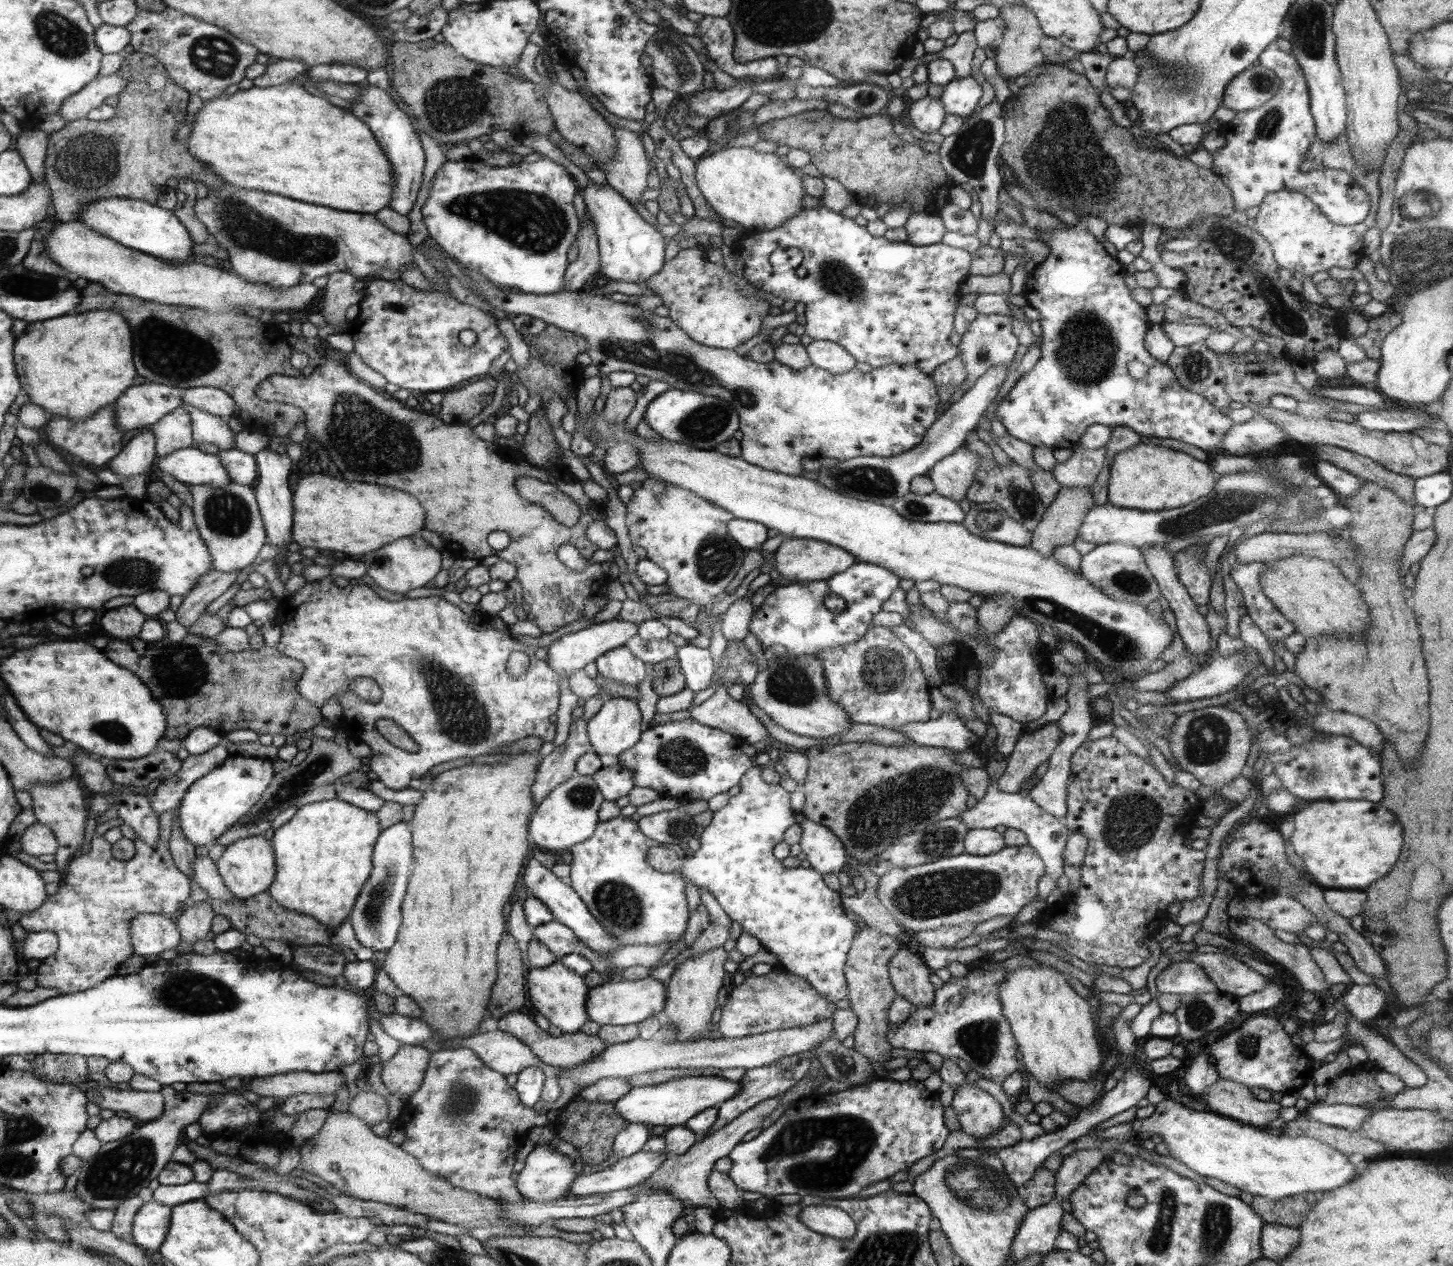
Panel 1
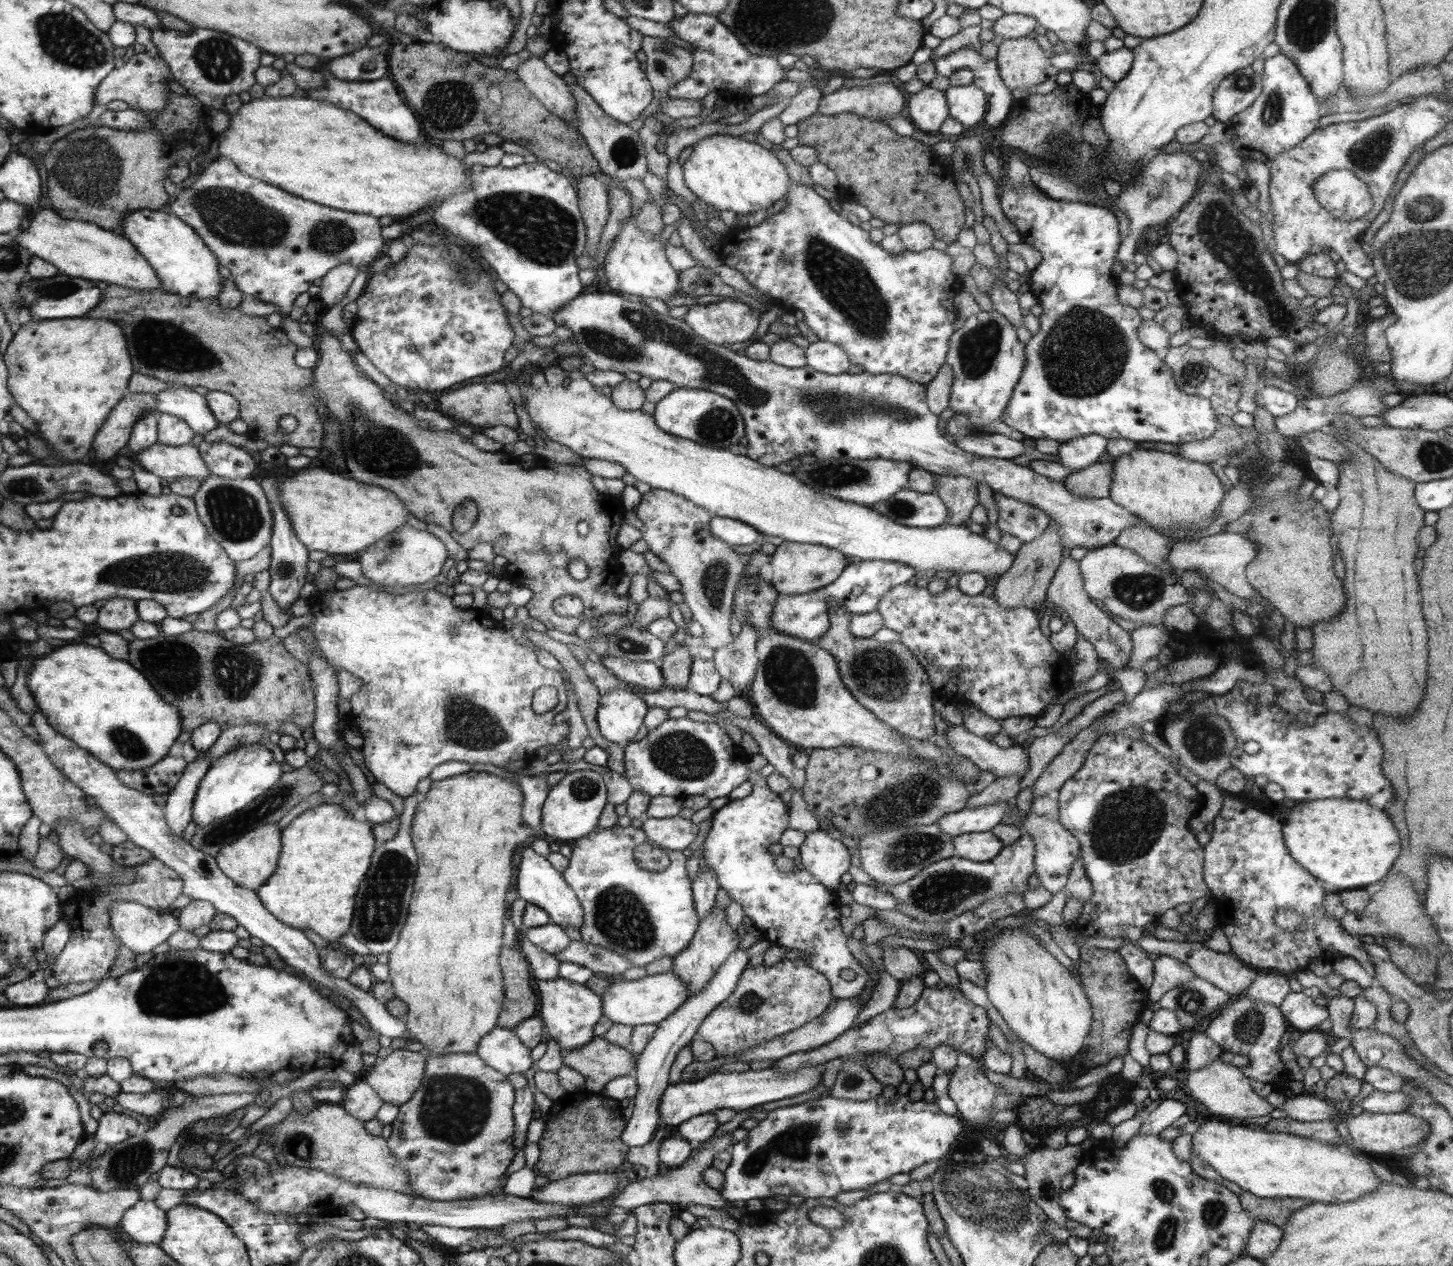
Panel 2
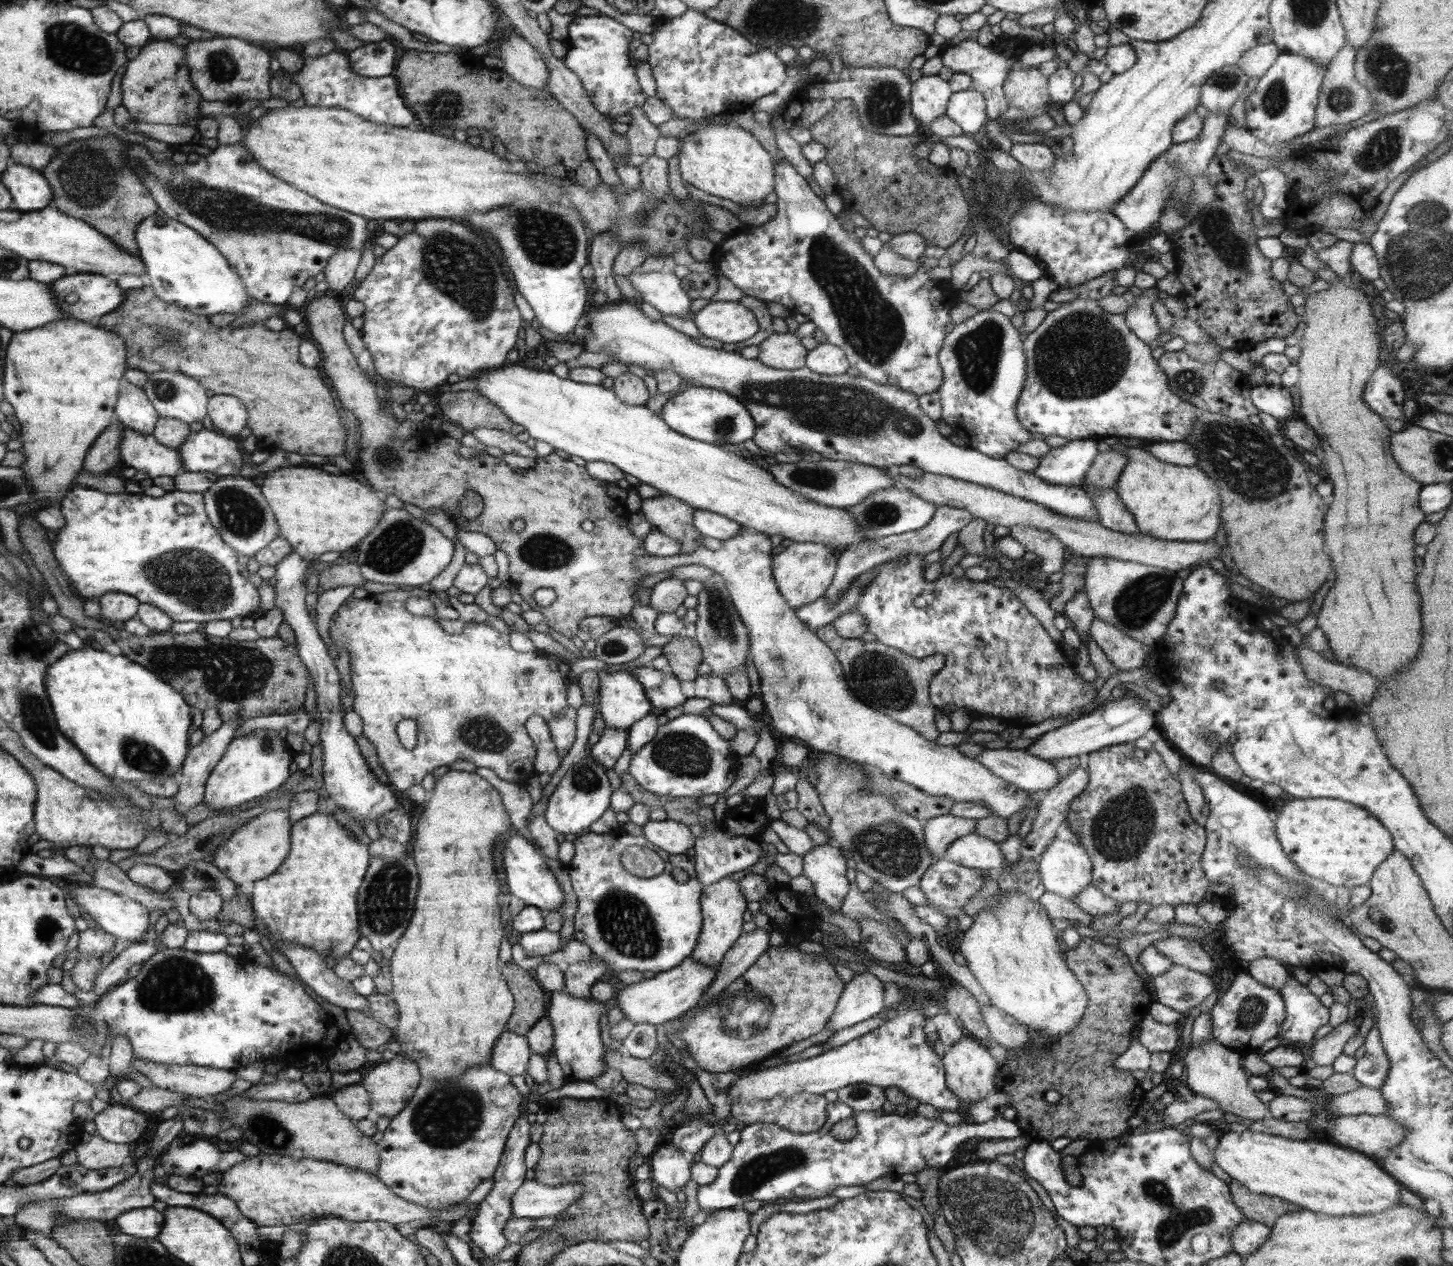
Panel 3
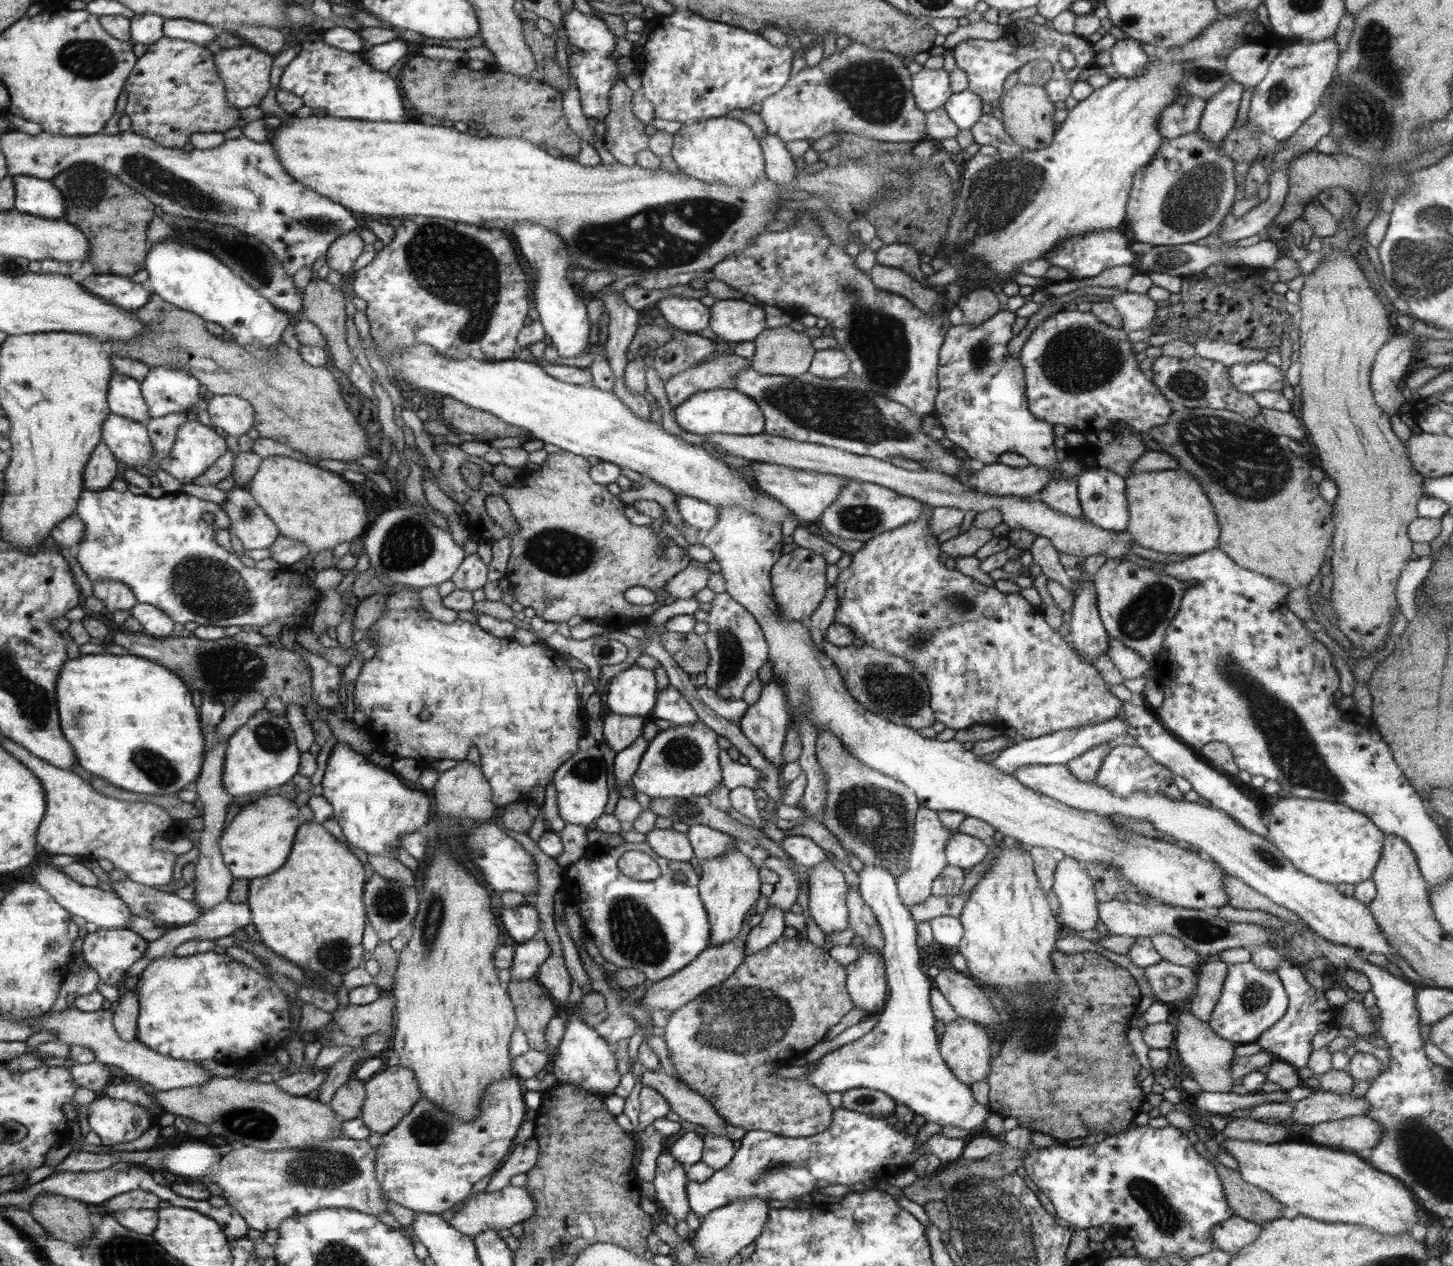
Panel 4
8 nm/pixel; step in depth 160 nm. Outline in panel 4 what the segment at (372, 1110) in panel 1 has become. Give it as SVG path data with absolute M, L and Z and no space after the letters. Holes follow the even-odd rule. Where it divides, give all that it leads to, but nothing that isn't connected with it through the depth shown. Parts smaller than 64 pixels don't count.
M350 1080L334 1093L329 1105L344 1121L361 1115L364 1098L367 1098L367 1094L364 1094L364 1085L364 1081Z

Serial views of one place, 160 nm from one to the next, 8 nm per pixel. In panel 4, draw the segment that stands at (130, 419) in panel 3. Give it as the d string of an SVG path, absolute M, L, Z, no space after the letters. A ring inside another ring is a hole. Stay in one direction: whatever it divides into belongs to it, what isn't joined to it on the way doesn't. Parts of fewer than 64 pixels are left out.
M112 374L109 395L111 412L136 422L148 422L148 405L141 393L141 382L122 374Z

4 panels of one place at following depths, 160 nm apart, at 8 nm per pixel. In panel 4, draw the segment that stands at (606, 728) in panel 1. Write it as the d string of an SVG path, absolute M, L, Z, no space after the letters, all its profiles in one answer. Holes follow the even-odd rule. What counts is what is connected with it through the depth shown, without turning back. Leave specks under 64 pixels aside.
M636 665L613 676L603 695L605 712L645 716L659 700L654 670Z

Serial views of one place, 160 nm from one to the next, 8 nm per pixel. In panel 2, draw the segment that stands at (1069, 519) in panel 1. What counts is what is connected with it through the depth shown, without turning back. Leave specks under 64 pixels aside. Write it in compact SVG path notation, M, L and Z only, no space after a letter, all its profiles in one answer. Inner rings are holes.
M1092 464L1082 471L1073 472L1065 478L1064 487L1072 495L1086 498L1109 497L1110 486L1112 485L1112 473L1114 464ZM1051 520L1047 529L1039 537L1023 543L1020 551L1015 554L1014 563L1010 570L993 582L993 597L997 598L996 602L1004 608L1020 608L1023 606L1024 608L1034 609L1037 604L1045 600L1052 577L1062 564L1063 552L1064 545L1061 543L1060 533L1056 523Z

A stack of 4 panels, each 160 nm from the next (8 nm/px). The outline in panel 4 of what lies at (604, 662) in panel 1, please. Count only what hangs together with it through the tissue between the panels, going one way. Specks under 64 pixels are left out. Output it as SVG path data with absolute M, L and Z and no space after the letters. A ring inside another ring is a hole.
M668 685L667 688L659 691L659 700L655 704L654 716L670 722L672 727L691 727L695 722L700 721L694 709L690 707L682 693Z

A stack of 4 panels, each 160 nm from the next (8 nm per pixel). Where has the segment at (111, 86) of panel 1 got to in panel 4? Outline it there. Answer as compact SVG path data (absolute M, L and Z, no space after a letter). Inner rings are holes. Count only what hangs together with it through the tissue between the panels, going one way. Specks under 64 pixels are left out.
M162 37L158 42L148 45L146 53L136 61L133 71L126 84L128 102L124 111L132 120L132 132L155 139L162 146L182 149L194 132L224 133L236 127L241 116L239 108L228 101L227 84L216 67L214 54L204 45L184 39Z

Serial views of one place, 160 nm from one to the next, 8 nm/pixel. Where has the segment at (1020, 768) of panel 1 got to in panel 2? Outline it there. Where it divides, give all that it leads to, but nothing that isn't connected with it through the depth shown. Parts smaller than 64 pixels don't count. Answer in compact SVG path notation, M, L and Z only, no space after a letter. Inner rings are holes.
M1008 775L995 779L986 789L972 795L967 800L968 808L978 808L986 804L994 804L1000 801L1008 801L1015 798L1020 789L1020 781L1023 776Z

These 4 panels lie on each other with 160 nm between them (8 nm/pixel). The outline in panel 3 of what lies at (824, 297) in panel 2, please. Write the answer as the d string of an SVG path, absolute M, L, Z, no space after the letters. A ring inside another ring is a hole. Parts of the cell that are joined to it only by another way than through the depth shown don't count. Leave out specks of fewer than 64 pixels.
M784 158L783 160L776 160L775 177L778 200L775 202L777 213L774 220L758 227L751 226L746 231L742 230L734 233L732 236L728 236L722 245L717 246L715 249L711 259L714 266L721 270L723 276L740 288L744 295L763 300L764 302L779 302L792 314L797 313L808 316L809 320L816 324L818 330L822 330L822 332L826 334L826 343L839 346L845 351L847 358L850 360L850 365L856 367L862 376L872 379L874 382L884 383L885 385L903 387L903 389L907 390L909 393L917 395L927 395L931 392L938 391L943 381L943 372L939 363L939 352L941 346L944 344L946 335L952 332L955 326L950 317L950 310L951 307L956 306L958 301L960 301L958 294L961 291L955 289L953 286L947 289L948 282L935 281L930 278L928 272L935 266L938 266L938 259L922 255L919 258L919 262L921 262L919 267L909 277L887 275L876 266L875 257L865 249L865 246L858 240L858 237L854 236L854 233L850 234L850 232L844 230L844 226L840 224L841 220L838 220L838 218L826 208L824 199L812 191L810 185L808 185L808 181Z

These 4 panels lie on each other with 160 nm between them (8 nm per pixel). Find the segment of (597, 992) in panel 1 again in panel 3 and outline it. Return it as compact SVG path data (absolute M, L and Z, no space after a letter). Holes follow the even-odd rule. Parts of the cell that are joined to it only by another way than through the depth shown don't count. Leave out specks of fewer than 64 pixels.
M688 958L676 969L667 973L656 973L653 978L643 979L634 985L628 985L622 988L620 992L615 994L615 998L611 1005L617 1005L624 1013L624 1018L630 1020L634 1024L665 1024L666 1022L675 1021L684 1014L695 1009L704 996L704 992L708 990L719 976L718 965L704 965L698 963L696 958Z

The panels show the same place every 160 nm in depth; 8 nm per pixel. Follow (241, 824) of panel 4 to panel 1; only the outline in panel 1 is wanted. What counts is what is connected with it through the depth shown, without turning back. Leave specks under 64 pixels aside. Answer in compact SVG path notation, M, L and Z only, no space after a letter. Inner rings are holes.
M261 835L250 836L229 844L218 859L217 867L228 890L231 890L238 899L250 899L266 892L274 884L275 874L278 872L273 843Z

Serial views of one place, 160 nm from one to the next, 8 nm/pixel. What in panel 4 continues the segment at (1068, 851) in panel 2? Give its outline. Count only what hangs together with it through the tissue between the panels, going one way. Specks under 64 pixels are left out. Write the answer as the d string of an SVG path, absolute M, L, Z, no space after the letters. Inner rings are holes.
M1071 856L1065 857L1056 865L1054 882L1051 891L1060 901L1060 912L1057 915L1060 925L1065 930L1084 932L1096 928L1098 917L1098 901L1092 877L1086 872L1083 863Z

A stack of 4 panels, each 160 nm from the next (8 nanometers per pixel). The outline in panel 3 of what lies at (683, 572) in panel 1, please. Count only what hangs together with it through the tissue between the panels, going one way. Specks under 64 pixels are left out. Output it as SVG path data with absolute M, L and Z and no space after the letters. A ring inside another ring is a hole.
M670 495L642 500L642 512L660 532L682 544L680 555L692 555L703 548L703 534L695 527L695 509ZM714 571L714 576L701 582L703 589L697 594L698 620L695 623L695 641L704 646L704 660L711 666L712 675L726 677L732 669L746 665L746 656L750 656L750 630L740 618L738 610L727 589L726 579Z

